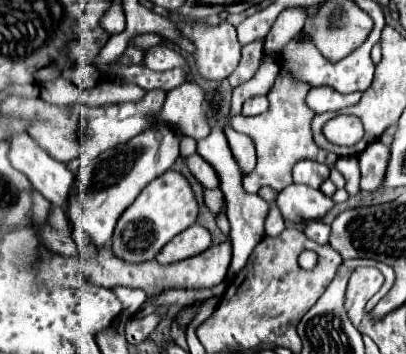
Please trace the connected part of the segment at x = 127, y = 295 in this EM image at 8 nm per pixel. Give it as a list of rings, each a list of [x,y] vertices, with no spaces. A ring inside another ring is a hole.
[[[113,287],[111,291],[117,295],[117,299],[123,303],[123,309],[125,309],[129,315],[133,315],[133,313],[145,303],[145,297],[147,297],[145,291],[129,289],[129,287]]]

